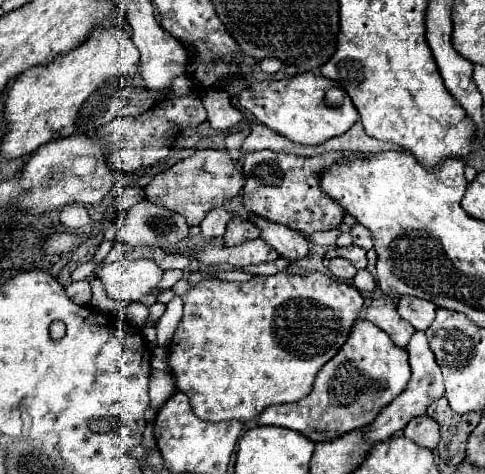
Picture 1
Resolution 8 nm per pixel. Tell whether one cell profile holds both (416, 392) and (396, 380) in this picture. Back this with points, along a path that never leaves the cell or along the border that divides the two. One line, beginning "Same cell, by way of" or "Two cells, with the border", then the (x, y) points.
Two cells, with the border (363, 429), (373, 424), (379, 413), (407, 388), (412, 371), (406, 349)

